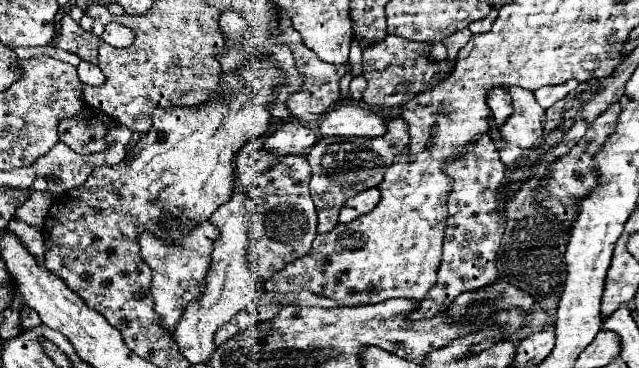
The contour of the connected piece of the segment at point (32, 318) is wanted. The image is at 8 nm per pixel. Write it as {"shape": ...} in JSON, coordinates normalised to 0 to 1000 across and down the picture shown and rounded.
{"shape":[[[39,834],[36,851],[33,851],[33,889],[36,889],[36,894],[45,894],[45,889],[61,883],[61,878],[64,878],[64,867],[61,867],[61,856],[55,851],[55,840]]]}

